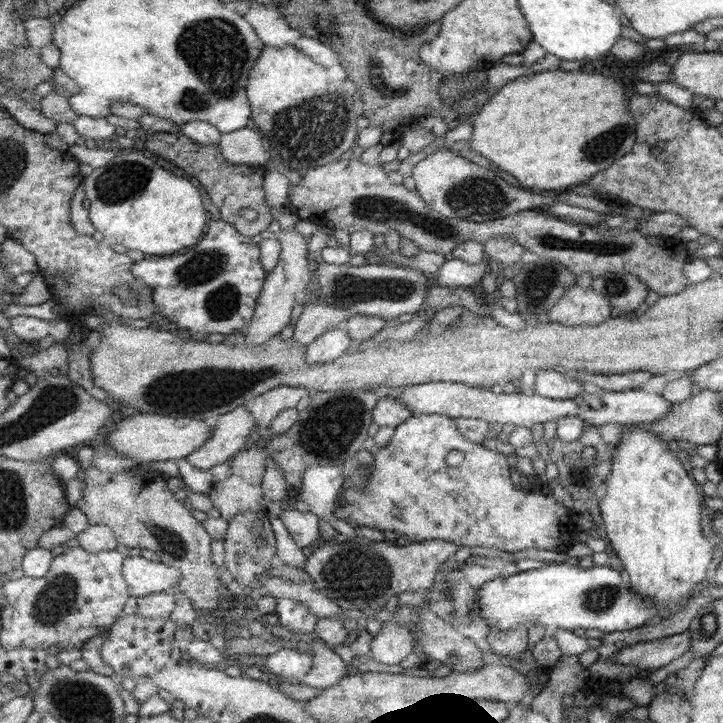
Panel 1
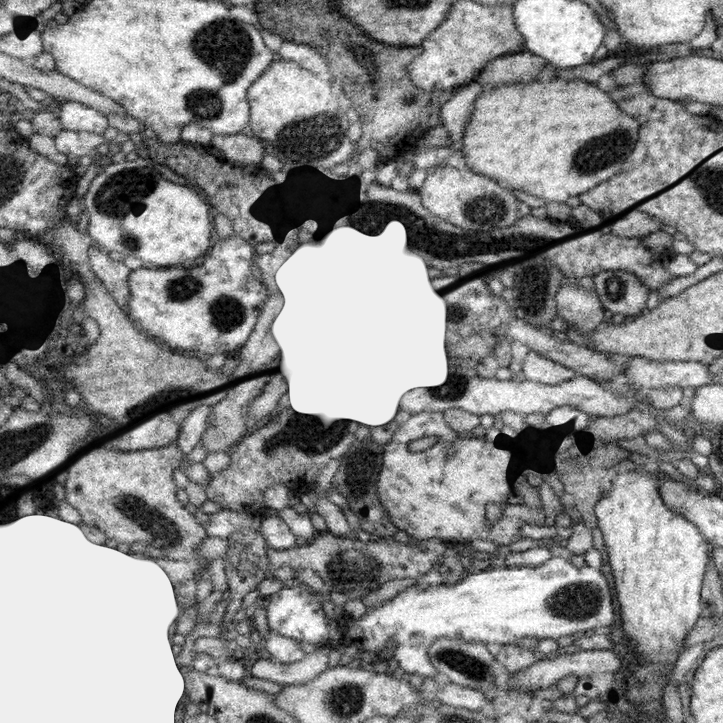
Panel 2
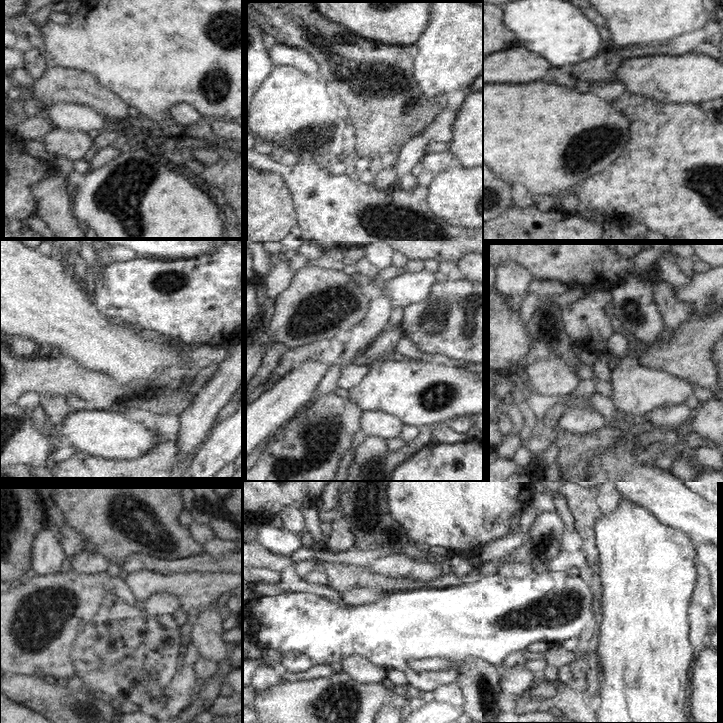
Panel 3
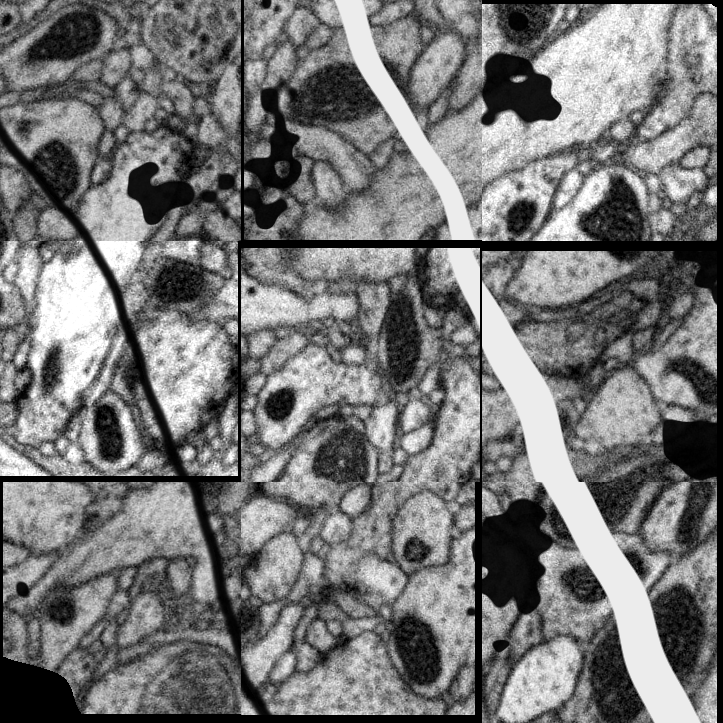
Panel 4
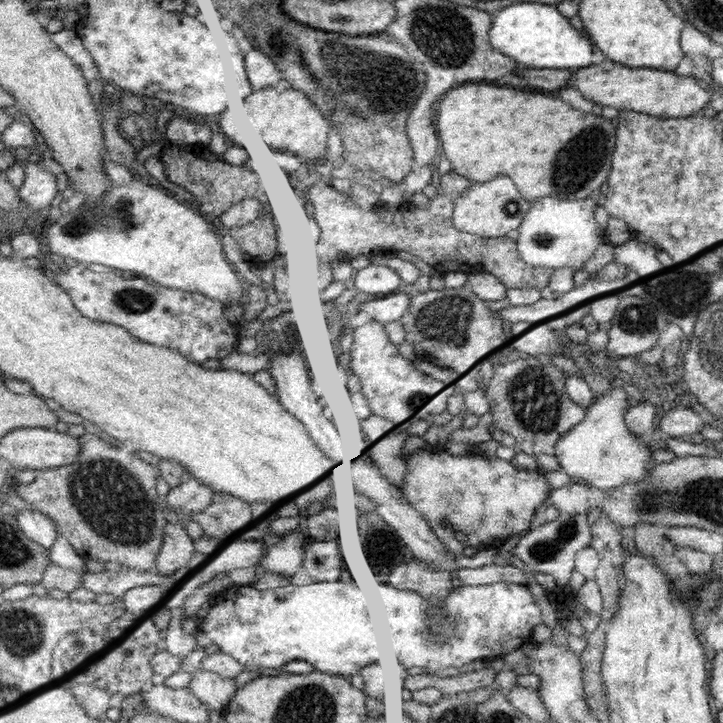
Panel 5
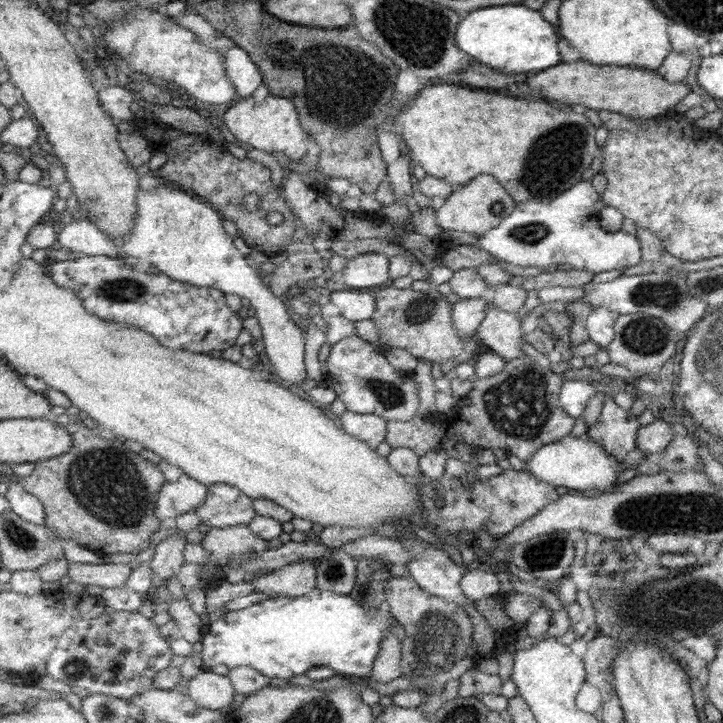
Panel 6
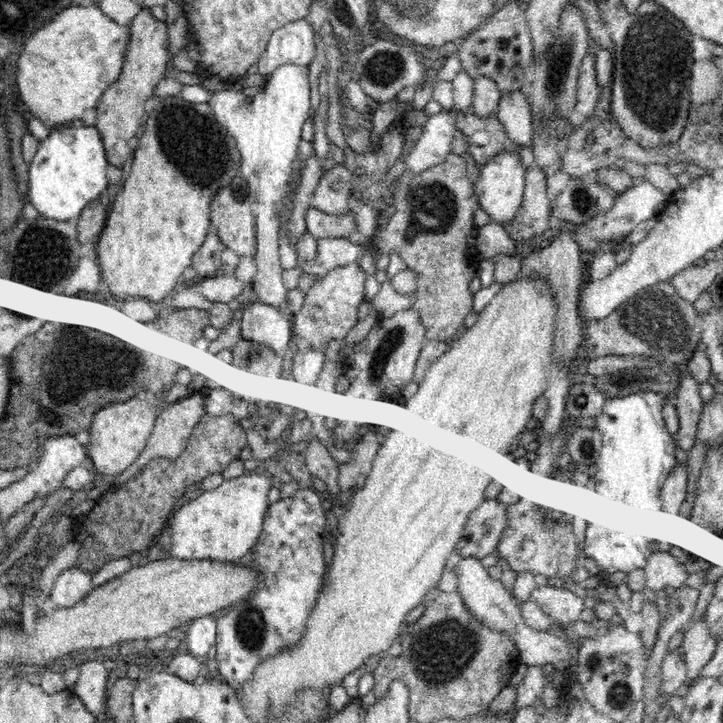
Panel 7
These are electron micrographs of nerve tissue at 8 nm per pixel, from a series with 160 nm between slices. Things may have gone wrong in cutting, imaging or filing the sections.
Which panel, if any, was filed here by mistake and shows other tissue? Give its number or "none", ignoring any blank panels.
none

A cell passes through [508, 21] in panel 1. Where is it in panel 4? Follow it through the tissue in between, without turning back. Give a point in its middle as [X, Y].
[576, 590]

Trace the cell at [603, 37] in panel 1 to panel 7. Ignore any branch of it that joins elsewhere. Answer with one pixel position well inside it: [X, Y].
[70, 171]

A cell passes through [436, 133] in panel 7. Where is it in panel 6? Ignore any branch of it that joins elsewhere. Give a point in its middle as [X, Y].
[574, 394]

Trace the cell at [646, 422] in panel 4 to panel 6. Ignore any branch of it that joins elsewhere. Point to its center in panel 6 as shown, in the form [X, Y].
[272, 126]

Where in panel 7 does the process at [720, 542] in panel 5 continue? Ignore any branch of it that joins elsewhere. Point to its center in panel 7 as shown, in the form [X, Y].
[586, 101]

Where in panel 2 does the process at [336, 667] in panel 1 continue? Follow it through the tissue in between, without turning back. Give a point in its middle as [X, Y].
[313, 665]

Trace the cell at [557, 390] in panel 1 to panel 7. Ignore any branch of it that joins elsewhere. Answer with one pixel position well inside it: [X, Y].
[319, 224]

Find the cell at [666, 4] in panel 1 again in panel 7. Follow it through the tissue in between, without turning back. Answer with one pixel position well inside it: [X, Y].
[62, 74]

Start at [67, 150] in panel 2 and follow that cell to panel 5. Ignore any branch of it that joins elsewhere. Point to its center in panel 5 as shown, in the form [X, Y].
[39, 189]

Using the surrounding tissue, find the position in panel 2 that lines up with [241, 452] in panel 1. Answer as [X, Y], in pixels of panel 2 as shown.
[236, 443]

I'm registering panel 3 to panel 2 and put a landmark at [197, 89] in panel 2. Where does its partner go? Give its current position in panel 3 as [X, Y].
[199, 78]

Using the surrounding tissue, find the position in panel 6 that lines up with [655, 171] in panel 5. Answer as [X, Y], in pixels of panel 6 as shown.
[645, 165]

